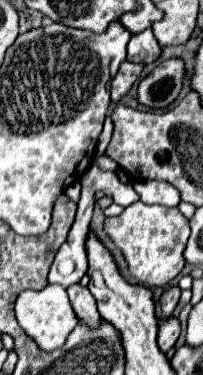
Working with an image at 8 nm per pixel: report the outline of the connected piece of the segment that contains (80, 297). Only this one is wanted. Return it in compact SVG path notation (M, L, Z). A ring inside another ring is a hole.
M77 282L77 284L73 284L73 288L67 288L67 292L69 292L71 306L73 306L73 310L77 312L77 318L79 318L79 320L85 320L89 326L97 326L101 316L99 316L99 312L97 312L95 298L93 298L93 294L89 292L89 288Z

